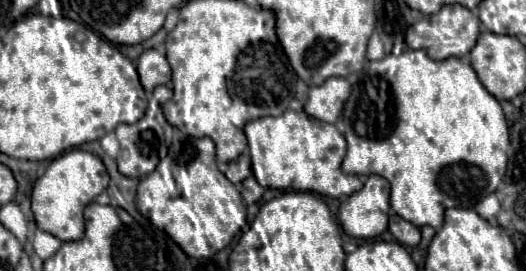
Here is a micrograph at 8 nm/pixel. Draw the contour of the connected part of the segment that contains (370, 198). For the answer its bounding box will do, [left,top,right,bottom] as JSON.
[338,175,390,239]

